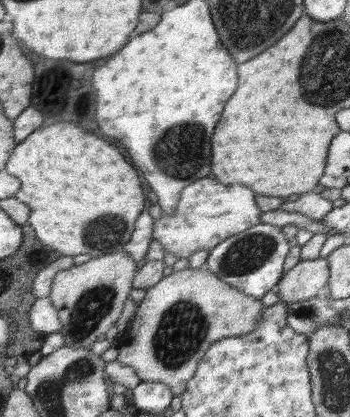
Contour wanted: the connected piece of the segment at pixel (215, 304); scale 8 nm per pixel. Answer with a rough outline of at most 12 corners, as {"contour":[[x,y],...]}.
{"contour":[[205,268],[147,288],[118,345],[142,381],[185,392],[261,299]]}

